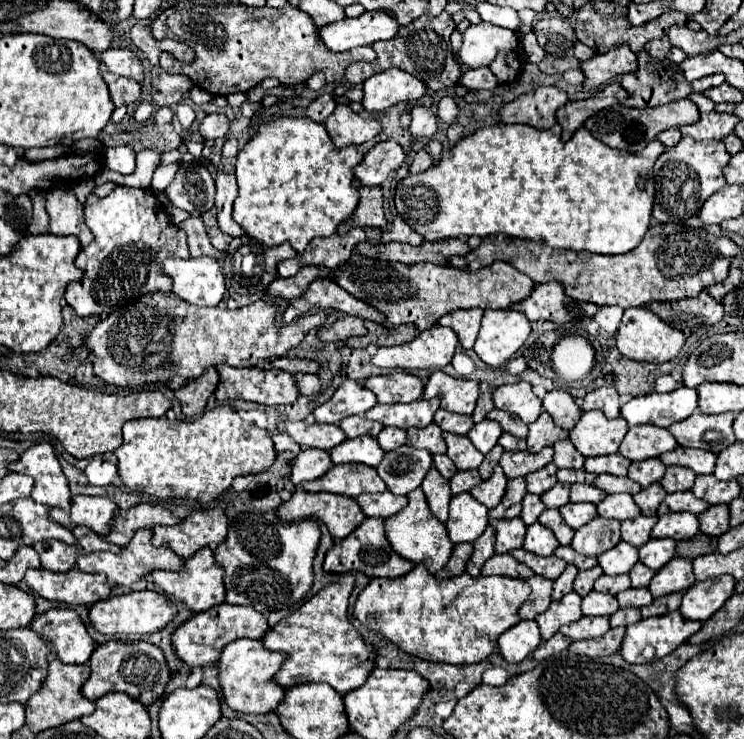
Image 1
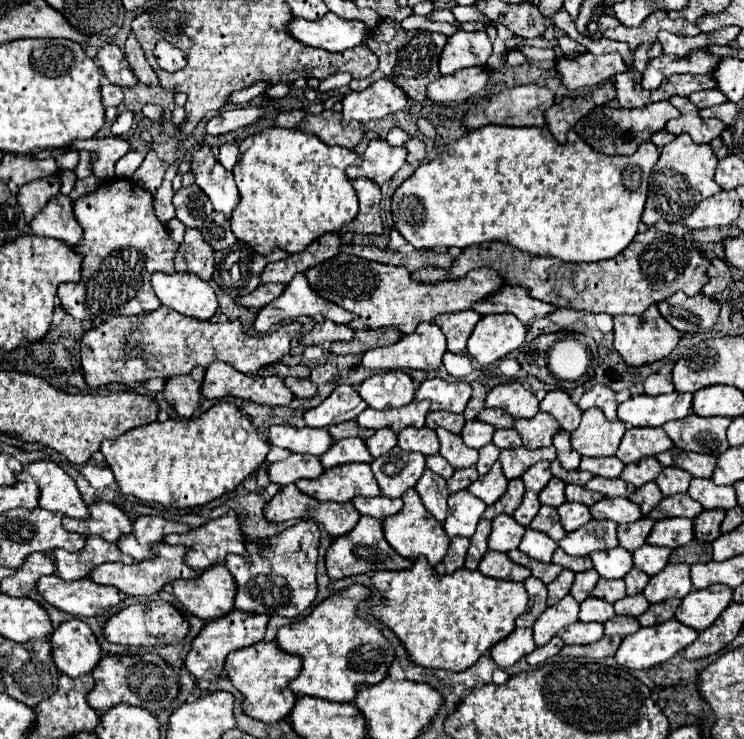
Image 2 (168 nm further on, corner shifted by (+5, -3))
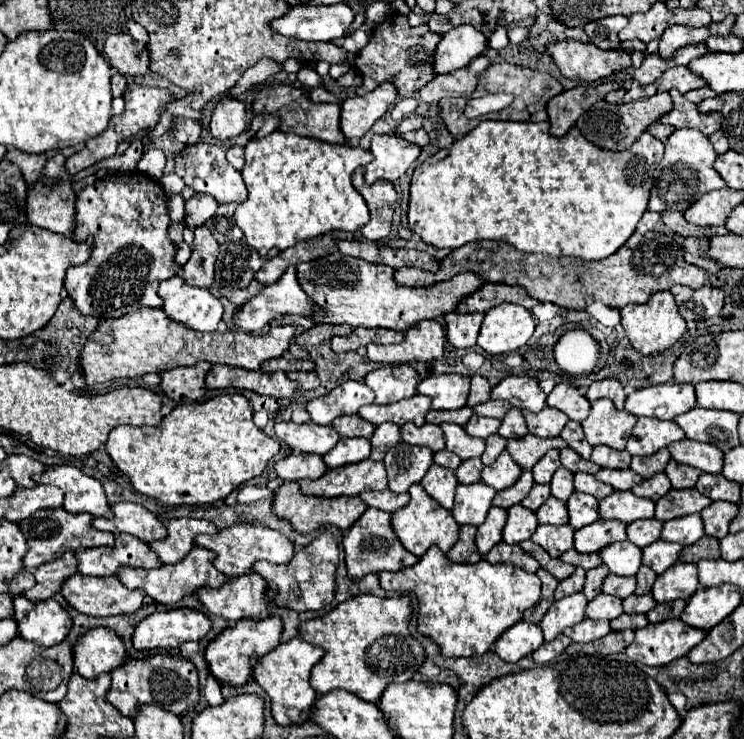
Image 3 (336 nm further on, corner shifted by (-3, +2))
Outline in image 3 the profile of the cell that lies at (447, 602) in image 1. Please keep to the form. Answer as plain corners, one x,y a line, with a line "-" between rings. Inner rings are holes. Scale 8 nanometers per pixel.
431,547
419,563
401,571
379,573
381,587
397,593
413,593
419,603
417,631
429,637
443,657
485,655
493,643
531,609
541,595
541,581
509,563
451,563
445,553

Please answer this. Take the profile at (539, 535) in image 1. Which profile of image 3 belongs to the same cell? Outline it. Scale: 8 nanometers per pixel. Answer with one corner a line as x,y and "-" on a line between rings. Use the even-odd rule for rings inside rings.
539,525
531,539
533,543
541,545
551,557
559,557
573,547
573,529
569,525

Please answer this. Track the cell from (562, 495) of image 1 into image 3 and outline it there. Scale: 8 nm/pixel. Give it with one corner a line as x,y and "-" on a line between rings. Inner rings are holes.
559,467
559,471
553,475
551,479
551,495
561,499
561,501
567,501
571,497
571,493
575,491
573,489
573,473
567,471
565,467

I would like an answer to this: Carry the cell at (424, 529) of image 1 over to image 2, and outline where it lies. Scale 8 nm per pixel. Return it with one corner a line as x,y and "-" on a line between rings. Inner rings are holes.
409,488
401,498
405,502
405,506
401,508
401,512
397,512
395,516
389,516
389,518
383,520
383,532
385,532
387,542
403,558
415,560
417,556
423,554
423,556
427,556
427,560
429,560
431,566
437,566
439,560
447,552
447,546
449,546
449,536
445,534
443,524
437,522
437,520
433,520
433,516
429,516
429,512
425,510
419,494
413,488

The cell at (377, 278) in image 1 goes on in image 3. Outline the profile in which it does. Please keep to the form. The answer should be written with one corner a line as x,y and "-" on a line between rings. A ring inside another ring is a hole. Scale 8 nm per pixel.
331,253
321,259
313,259
297,265
297,277
303,291
317,303
325,315
311,317
315,323
347,323
351,327
383,327
393,331
407,331
423,319
437,319
449,311
457,309
457,303
473,295
483,281
479,275
459,273
449,281
439,281
429,287
407,287
397,285
395,269
365,263
363,259
353,259
349,255

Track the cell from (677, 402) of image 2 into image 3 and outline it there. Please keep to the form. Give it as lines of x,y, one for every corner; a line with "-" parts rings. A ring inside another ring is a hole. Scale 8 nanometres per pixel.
665,383
633,391
625,401
625,411
635,417
675,419
695,407
695,387

